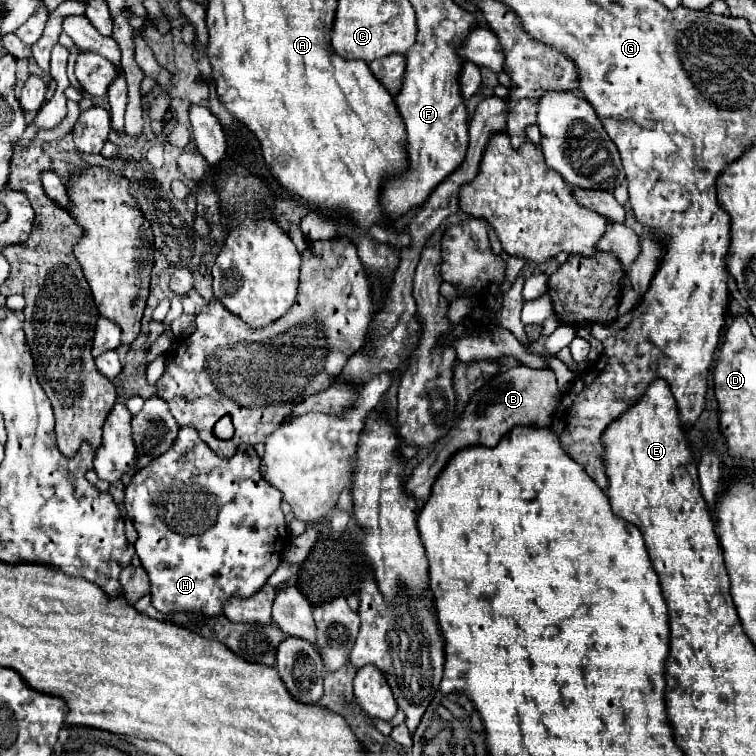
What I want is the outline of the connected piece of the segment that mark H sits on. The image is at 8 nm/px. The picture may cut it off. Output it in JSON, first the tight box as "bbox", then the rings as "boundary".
{"bbox":[125,428,291,616],"boundary":[[[181,428],[173,448],[141,468],[125,488],[125,510],[139,532],[135,550],[149,572],[153,606],[163,616],[179,612],[221,616],[225,602],[257,594],[271,572],[277,570],[291,536],[279,506],[281,492],[261,476],[259,462],[253,446],[241,444],[231,458],[221,458],[209,450],[193,428]]]}

